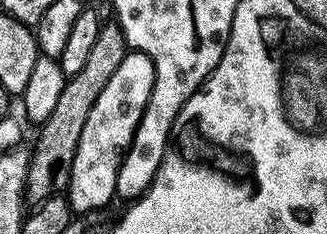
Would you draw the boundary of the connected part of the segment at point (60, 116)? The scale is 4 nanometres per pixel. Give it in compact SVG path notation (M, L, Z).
M104 24L101 35L97 35L97 43L85 63L84 69L76 77L70 78L61 91L61 99L53 115L49 115L46 125L38 130L39 142L33 145L29 179L27 180L28 202L48 201L50 197L70 190L71 172L75 156L81 143L81 135L85 135L85 123L89 123L89 115L93 115L93 107L97 107L97 99L101 99L105 87L109 87L109 79L117 75L117 67L125 63L128 55L127 40L118 24Z

